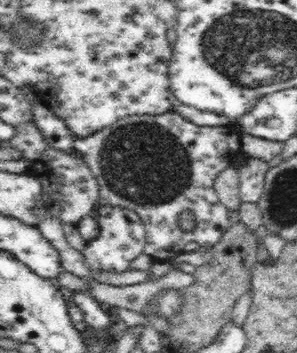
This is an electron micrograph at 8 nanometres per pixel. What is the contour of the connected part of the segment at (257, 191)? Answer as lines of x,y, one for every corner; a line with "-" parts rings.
247,157
247,162
239,169
240,200
242,203
257,203
263,193
265,175
269,167
267,162
258,158

